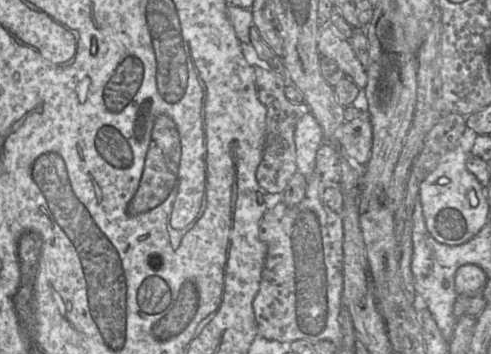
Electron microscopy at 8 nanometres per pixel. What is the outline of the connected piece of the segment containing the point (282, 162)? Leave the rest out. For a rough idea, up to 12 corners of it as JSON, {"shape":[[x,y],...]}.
{"shape":[[253,66],[267,108],[266,141],[256,172],[282,193],[298,171],[296,124],[311,109],[285,95],[287,82]]}

